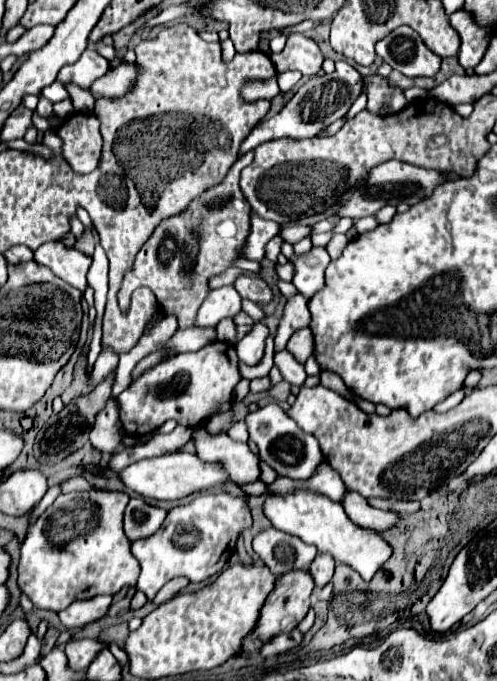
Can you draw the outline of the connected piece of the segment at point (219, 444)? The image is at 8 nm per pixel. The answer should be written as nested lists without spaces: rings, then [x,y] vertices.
[[[205,428],[193,432],[197,456],[203,462],[223,464],[225,472],[237,484],[255,482],[259,478],[259,456],[255,456],[247,444],[235,442],[229,434],[211,436]]]

